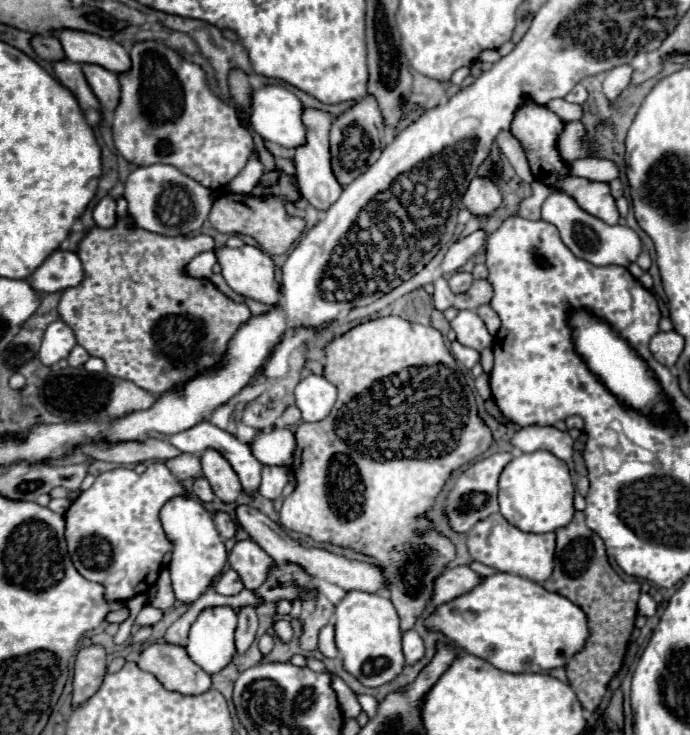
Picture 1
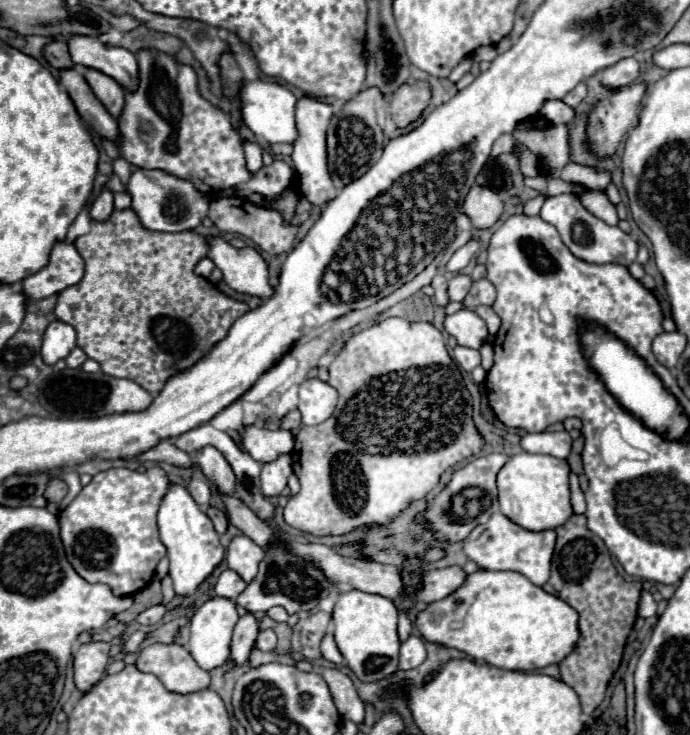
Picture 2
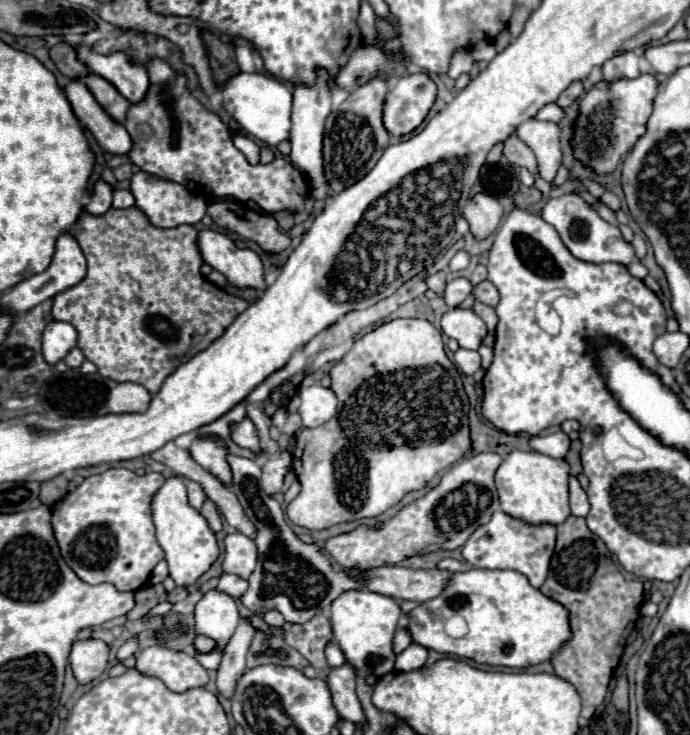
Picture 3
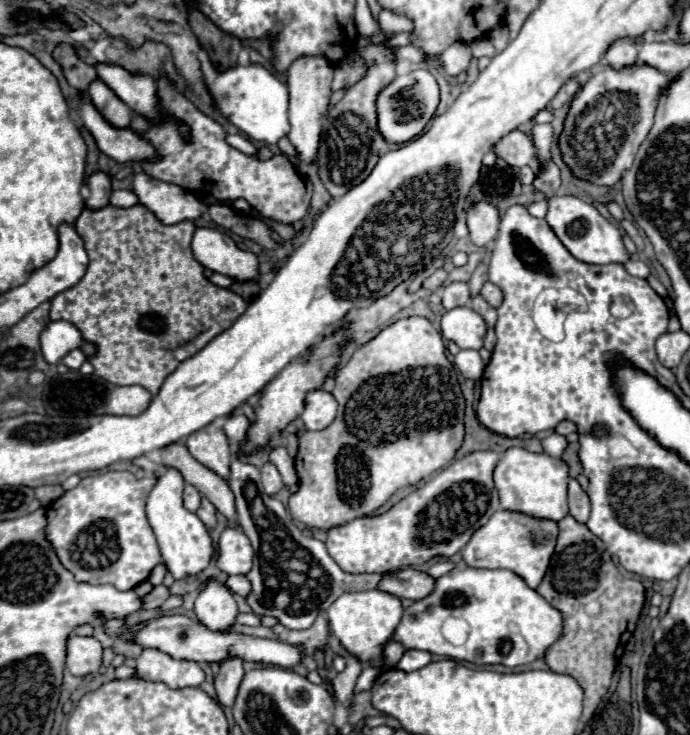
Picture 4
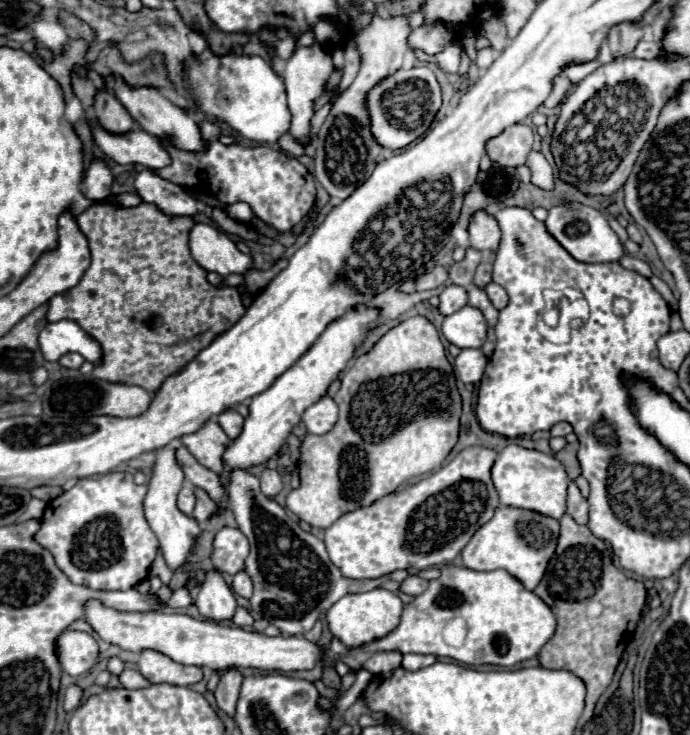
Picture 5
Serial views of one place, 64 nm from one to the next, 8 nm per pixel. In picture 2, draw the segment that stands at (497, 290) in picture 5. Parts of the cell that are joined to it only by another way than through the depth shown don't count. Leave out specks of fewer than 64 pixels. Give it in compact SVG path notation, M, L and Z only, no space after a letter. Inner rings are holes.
M482 278L482 280L474 282L474 286L472 286L470 294L468 294L468 296L466 296L466 300L462 302L468 310L474 310L472 306L474 306L474 302L476 302L476 300L472 300L472 298L474 298L476 294L478 294L478 306L480 306L480 304L486 304L486 306L492 306L492 304L494 304L496 290L494 290L492 282L488 282L486 278Z

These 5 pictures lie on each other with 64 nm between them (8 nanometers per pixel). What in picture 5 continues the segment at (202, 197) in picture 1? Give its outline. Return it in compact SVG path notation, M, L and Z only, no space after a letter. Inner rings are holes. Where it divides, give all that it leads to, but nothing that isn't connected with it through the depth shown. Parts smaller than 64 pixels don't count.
M142 170L134 180L136 192L146 204L156 204L166 216L194 216L196 200L178 184L172 184L150 170Z

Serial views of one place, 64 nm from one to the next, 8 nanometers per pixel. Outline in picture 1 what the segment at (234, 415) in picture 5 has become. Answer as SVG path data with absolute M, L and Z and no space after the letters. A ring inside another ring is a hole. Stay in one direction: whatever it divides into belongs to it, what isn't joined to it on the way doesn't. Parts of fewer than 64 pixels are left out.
M286 428L260 432L258 440L250 444L252 454L266 466L292 466L294 446L294 434Z

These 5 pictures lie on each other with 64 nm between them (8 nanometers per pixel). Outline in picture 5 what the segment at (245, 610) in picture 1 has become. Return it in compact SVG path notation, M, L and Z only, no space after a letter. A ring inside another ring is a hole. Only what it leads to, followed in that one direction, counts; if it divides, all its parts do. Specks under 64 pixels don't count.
M228 668L216 690L214 690L214 696L216 696L216 704L220 710L224 710L226 714L234 716L234 710L236 710L236 700L238 700L238 692L240 692L240 684L242 684L242 674L238 668Z

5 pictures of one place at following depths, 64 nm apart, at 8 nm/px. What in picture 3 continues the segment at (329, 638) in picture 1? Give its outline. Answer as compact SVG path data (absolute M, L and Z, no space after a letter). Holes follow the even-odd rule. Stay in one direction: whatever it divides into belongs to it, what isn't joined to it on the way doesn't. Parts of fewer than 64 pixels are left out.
M328 642L326 644L326 660L328 660L328 664L332 666L332 668L336 668L336 666L342 666L344 662L346 662L346 658L344 658L344 654L342 654L342 650L334 644L334 642Z

